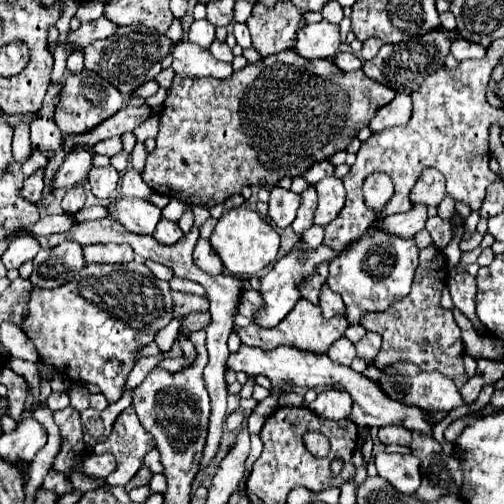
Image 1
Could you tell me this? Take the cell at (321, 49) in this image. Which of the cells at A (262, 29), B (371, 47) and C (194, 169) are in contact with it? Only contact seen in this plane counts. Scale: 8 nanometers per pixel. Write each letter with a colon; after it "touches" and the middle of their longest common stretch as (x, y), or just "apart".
A: touches (296, 35)
B: apart
C: touches (310, 58)

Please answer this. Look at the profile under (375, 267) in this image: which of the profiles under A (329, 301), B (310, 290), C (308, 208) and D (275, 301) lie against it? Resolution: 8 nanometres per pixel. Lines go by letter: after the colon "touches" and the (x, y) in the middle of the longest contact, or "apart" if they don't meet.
A: touches (340, 297)
B: touches (328, 273)
C: apart
D: touches (335, 257)

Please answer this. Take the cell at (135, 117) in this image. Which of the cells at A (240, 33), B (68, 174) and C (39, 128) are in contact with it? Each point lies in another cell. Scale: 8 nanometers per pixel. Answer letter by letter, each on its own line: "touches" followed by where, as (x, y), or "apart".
A: apart
B: touches (80, 146)
C: touches (63, 143)

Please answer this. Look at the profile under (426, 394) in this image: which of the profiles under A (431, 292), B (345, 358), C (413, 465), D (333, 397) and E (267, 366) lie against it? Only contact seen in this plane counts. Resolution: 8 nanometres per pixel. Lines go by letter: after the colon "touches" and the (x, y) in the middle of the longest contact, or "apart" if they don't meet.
A: touches (425, 371)
B: apart
C: apart
D: apart
E: touches (399, 400)

